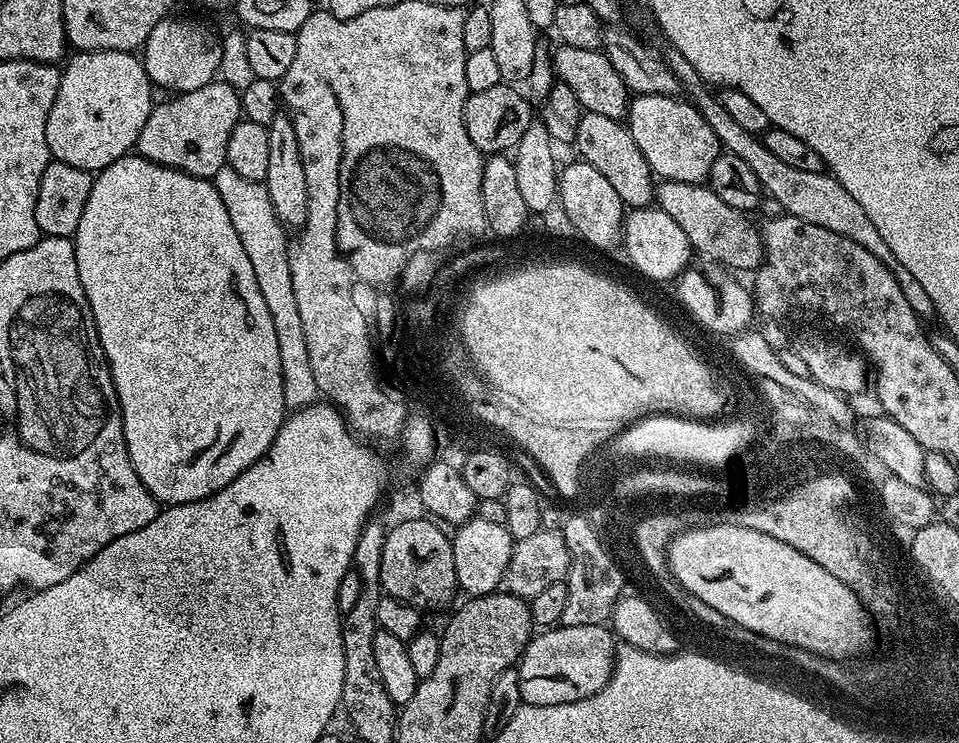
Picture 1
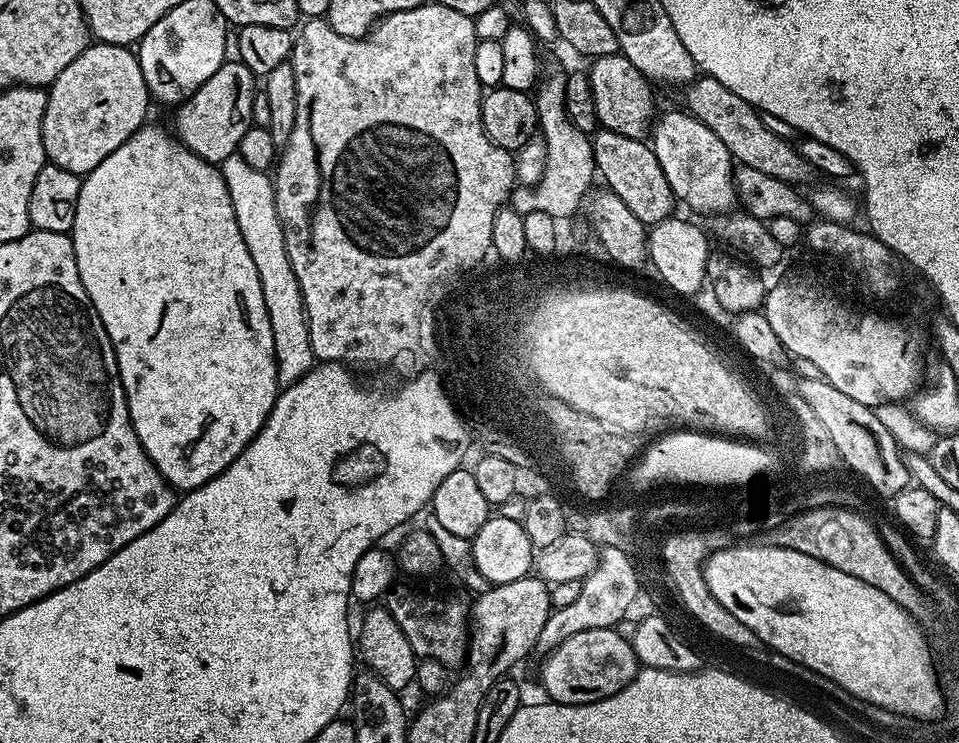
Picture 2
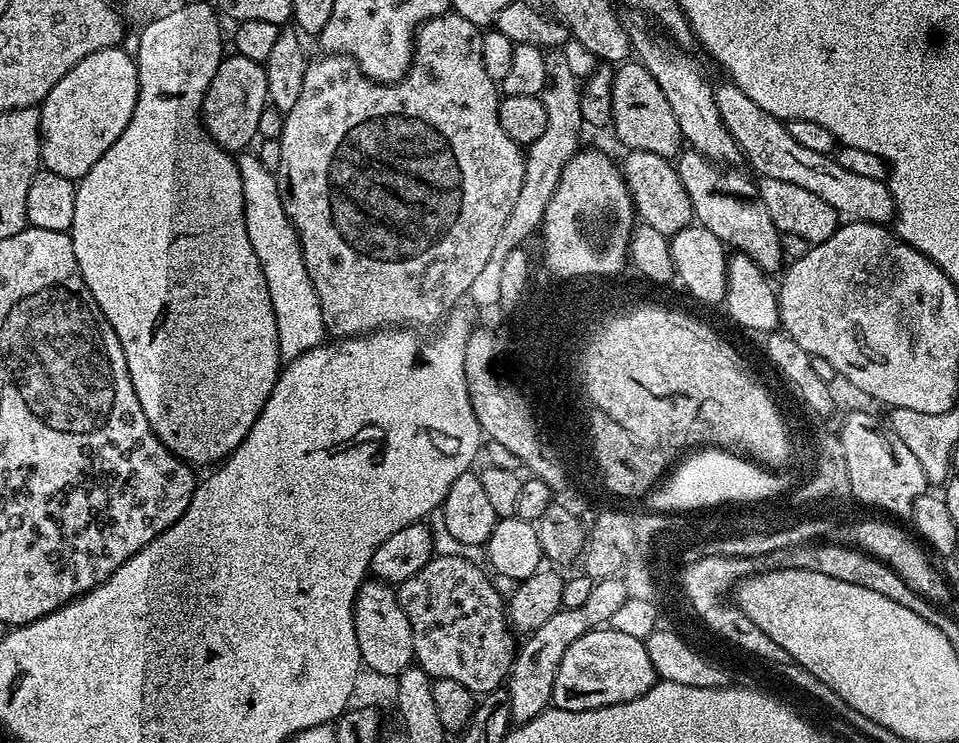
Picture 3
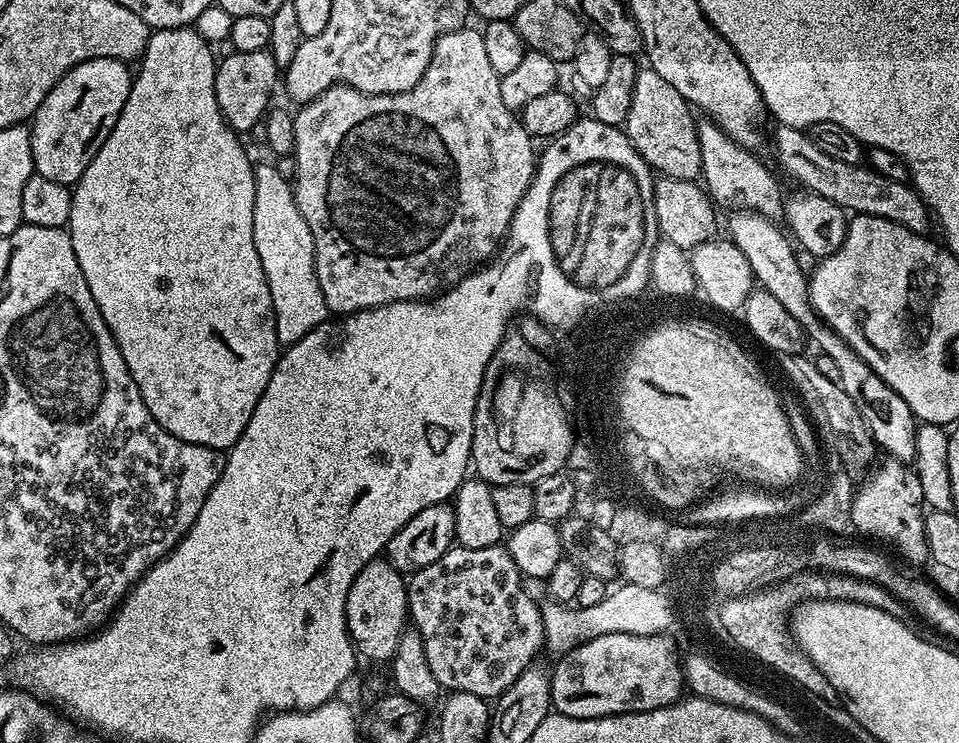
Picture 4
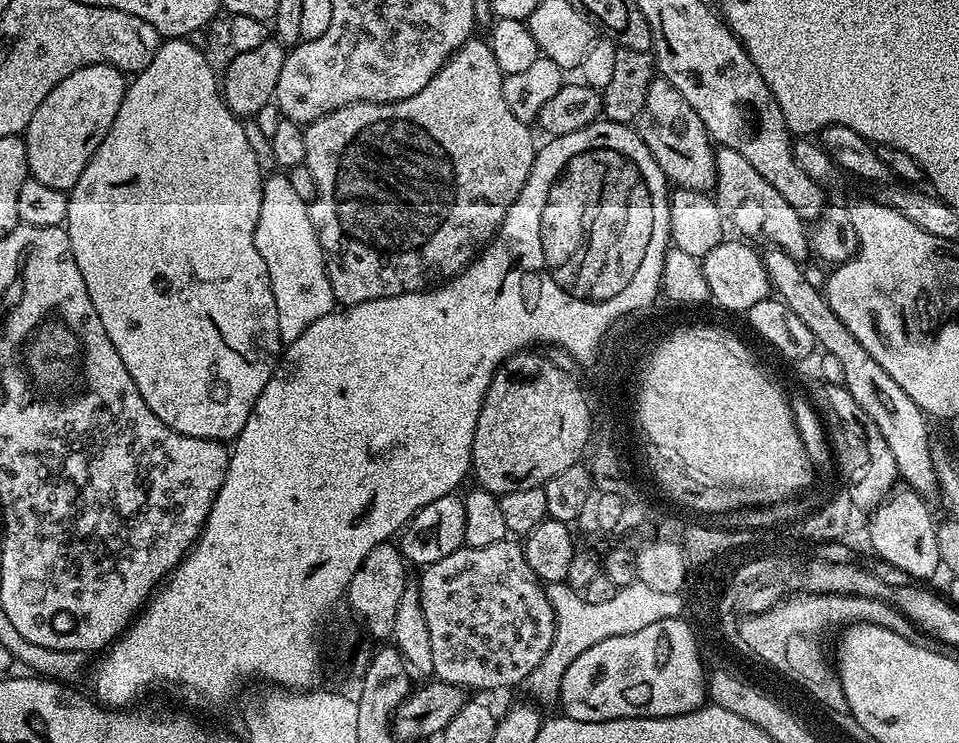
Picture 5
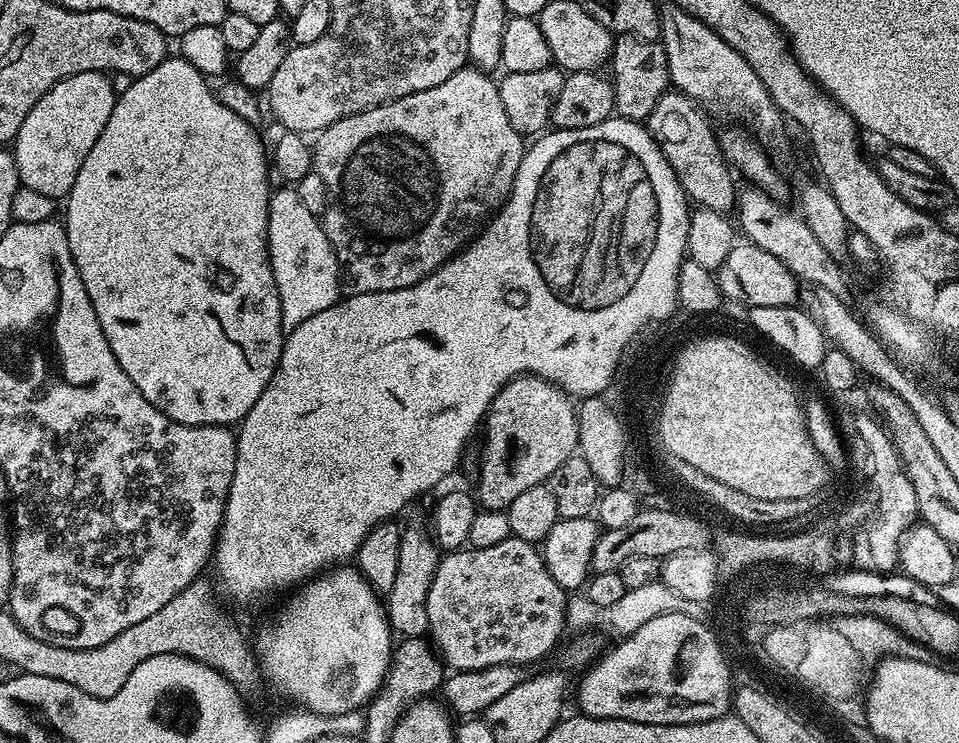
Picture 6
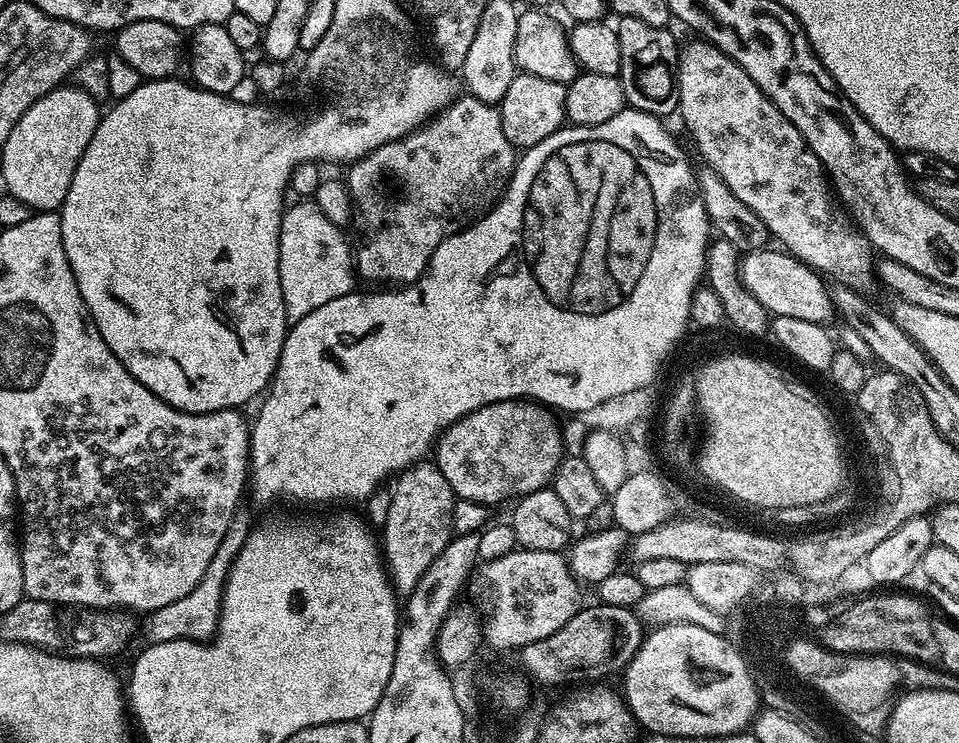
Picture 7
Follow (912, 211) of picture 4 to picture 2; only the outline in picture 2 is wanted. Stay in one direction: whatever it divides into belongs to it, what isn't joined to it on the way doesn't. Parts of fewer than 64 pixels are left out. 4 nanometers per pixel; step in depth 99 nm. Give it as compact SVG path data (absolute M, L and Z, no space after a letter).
M701 75L687 85L683 92L685 109L717 134L739 165L748 165L751 169L793 186L800 186L800 183L813 177L812 167L802 158L799 149L791 141L770 132L764 126L761 115L744 98L727 90L722 82Z

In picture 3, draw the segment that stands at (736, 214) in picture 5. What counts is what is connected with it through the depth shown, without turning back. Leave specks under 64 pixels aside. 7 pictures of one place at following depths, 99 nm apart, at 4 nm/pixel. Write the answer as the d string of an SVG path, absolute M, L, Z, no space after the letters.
M633 27L630 35L635 59L642 66L646 66L650 74L654 74L654 82L662 86L662 94L666 94L666 102L670 102L674 118L678 118L683 143L709 160L715 160L725 166L739 165L742 160L739 144L723 124L722 114L719 113L718 104L715 102L713 85L708 85L708 80L700 73L699 66L682 53L684 51L679 47L667 39L664 41L662 37L655 36L648 28Z

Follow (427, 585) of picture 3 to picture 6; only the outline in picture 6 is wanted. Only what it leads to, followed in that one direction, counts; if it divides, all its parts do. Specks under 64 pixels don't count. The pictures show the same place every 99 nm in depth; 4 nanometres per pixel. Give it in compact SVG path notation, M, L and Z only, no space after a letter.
M510 535L502 542L498 542L498 546L486 546L485 548L472 548L471 550L457 550L447 553L441 559L438 570L434 574L434 582L430 586L430 594L426 598L426 614L428 615L428 632L430 640L438 649L439 655L442 657L443 663L449 669L457 672L469 672L470 670L482 670L490 666L502 666L503 664L522 664L531 666L535 660L540 660L556 643L560 640L560 635L566 629L566 621L568 618L568 601L565 589L558 586L558 582L554 582L554 578L550 574L548 567L544 565L544 557L538 551L537 545L519 540L516 536Z

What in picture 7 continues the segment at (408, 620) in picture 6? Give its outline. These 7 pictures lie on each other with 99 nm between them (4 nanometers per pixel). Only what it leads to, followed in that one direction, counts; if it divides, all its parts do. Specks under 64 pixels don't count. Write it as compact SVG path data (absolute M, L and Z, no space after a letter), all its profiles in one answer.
M417 462L411 468L405 468L403 472L395 477L396 485L390 488L390 510L386 514L382 531L382 559L387 567L388 575L392 581L393 588L397 593L410 594L418 586L418 582L430 570L430 562L446 550L446 546L452 541L452 511L456 505L457 498L450 490L450 482L442 478L442 474L432 462Z

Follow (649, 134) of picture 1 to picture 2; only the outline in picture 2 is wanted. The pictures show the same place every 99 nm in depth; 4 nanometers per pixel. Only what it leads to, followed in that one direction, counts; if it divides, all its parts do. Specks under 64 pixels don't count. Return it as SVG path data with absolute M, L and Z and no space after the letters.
M687 110L661 111L655 117L650 143L670 190L681 205L707 214L727 214L737 207L734 159L717 134Z

